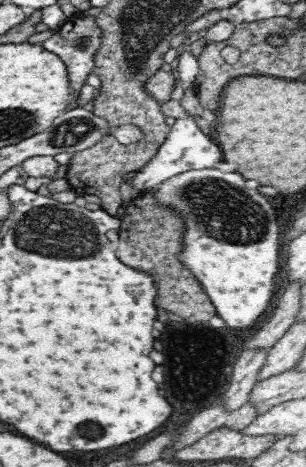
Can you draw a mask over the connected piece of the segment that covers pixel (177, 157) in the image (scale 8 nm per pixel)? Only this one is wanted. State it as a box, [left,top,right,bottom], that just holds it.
[133,116,222,190]

